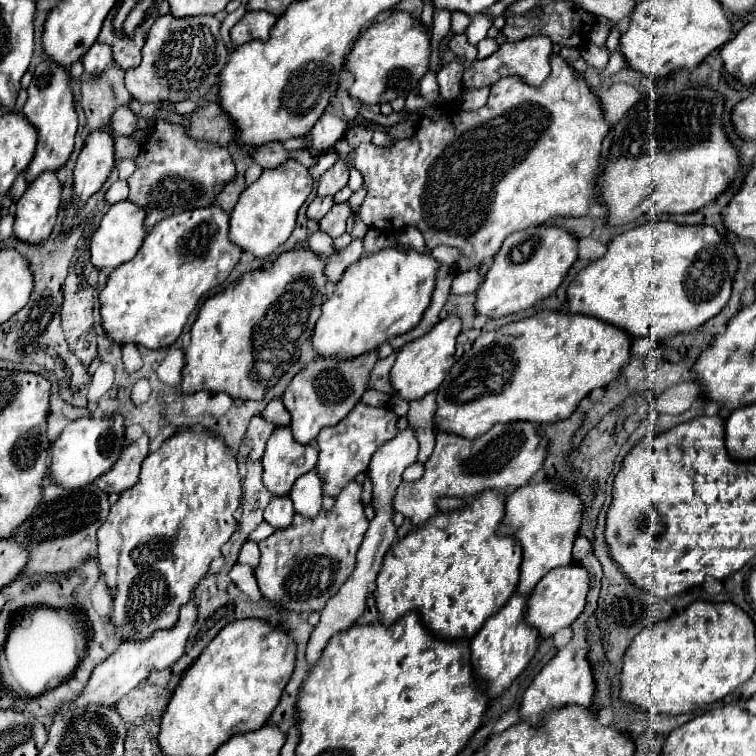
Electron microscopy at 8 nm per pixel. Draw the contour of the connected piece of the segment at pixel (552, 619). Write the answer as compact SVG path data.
M568 564L560 568L552 568L534 588L530 600L528 600L528 610L526 610L526 622L538 632L548 638L554 636L556 630L570 626L578 614L582 612L586 604L586 594L590 590L590 576L588 570L582 564Z

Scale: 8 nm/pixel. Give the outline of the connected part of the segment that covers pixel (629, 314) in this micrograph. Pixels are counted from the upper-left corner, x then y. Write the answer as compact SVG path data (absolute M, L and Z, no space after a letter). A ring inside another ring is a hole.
M668 220L652 222L616 236L608 244L608 250L602 258L582 268L568 286L568 304L570 312L574 314L596 316L604 322L620 326L634 338L650 336L662 342L676 336L678 332L690 332L714 318L730 298L736 268L738 258L732 242L714 226L676 224Z

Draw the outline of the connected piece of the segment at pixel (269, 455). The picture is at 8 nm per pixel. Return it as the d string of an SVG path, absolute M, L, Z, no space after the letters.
M278 426L266 442L262 480L274 496L284 496L290 492L296 478L316 468L316 462L318 450L312 444L298 444L288 426Z

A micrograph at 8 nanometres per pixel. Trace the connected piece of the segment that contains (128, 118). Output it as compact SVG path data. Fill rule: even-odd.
M118 108L112 114L112 132L116 136L132 136L136 132L136 124L138 124L138 114L134 114L130 108Z

